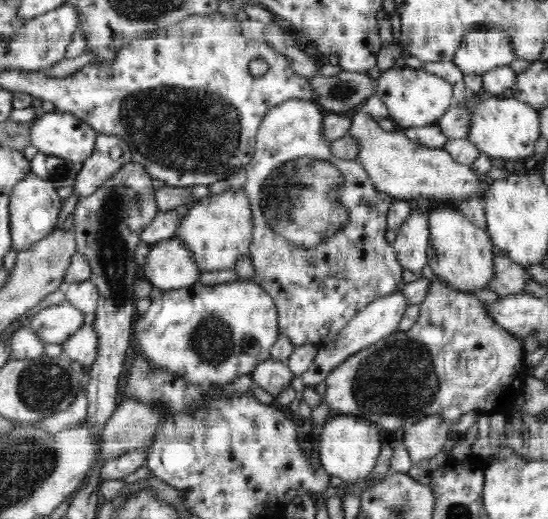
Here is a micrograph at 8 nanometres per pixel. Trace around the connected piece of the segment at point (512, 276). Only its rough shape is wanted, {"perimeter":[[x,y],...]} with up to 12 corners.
{"perimeter":[[501,254],[493,257],[488,286],[499,295],[525,293],[532,278],[524,266]]}

